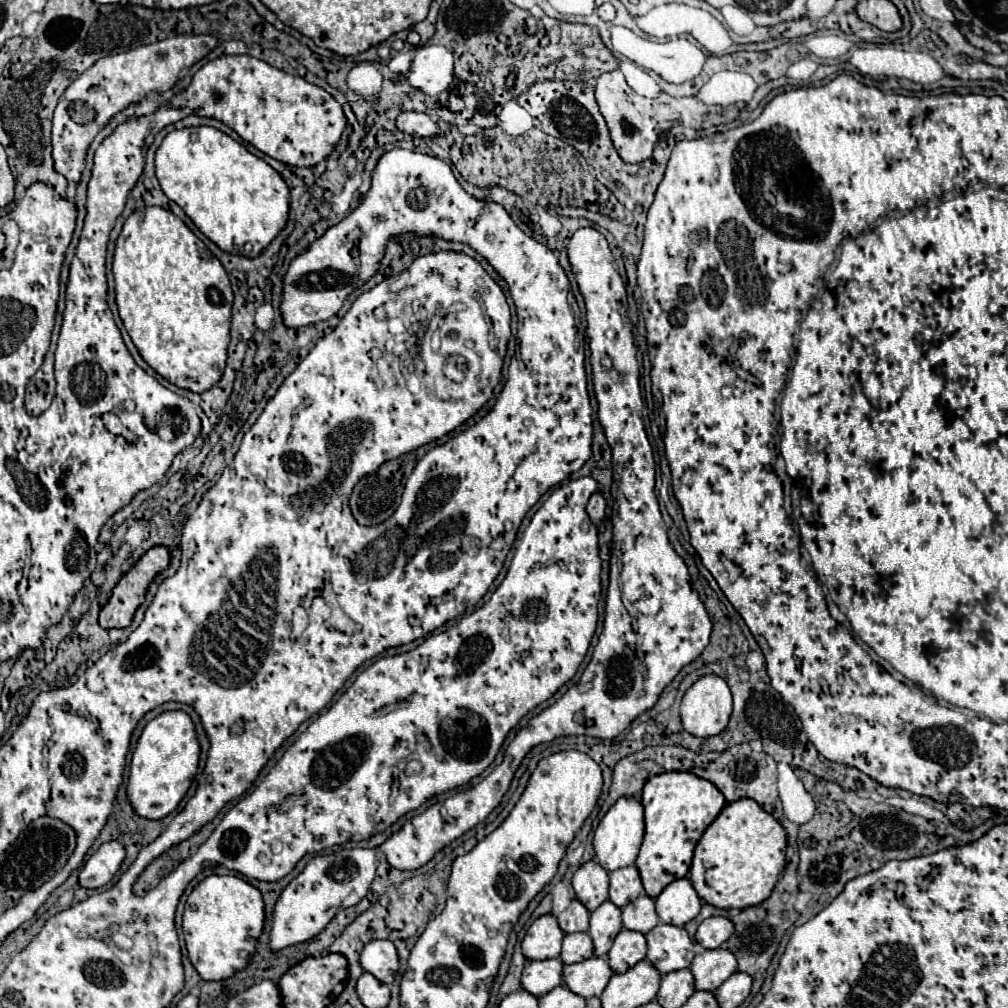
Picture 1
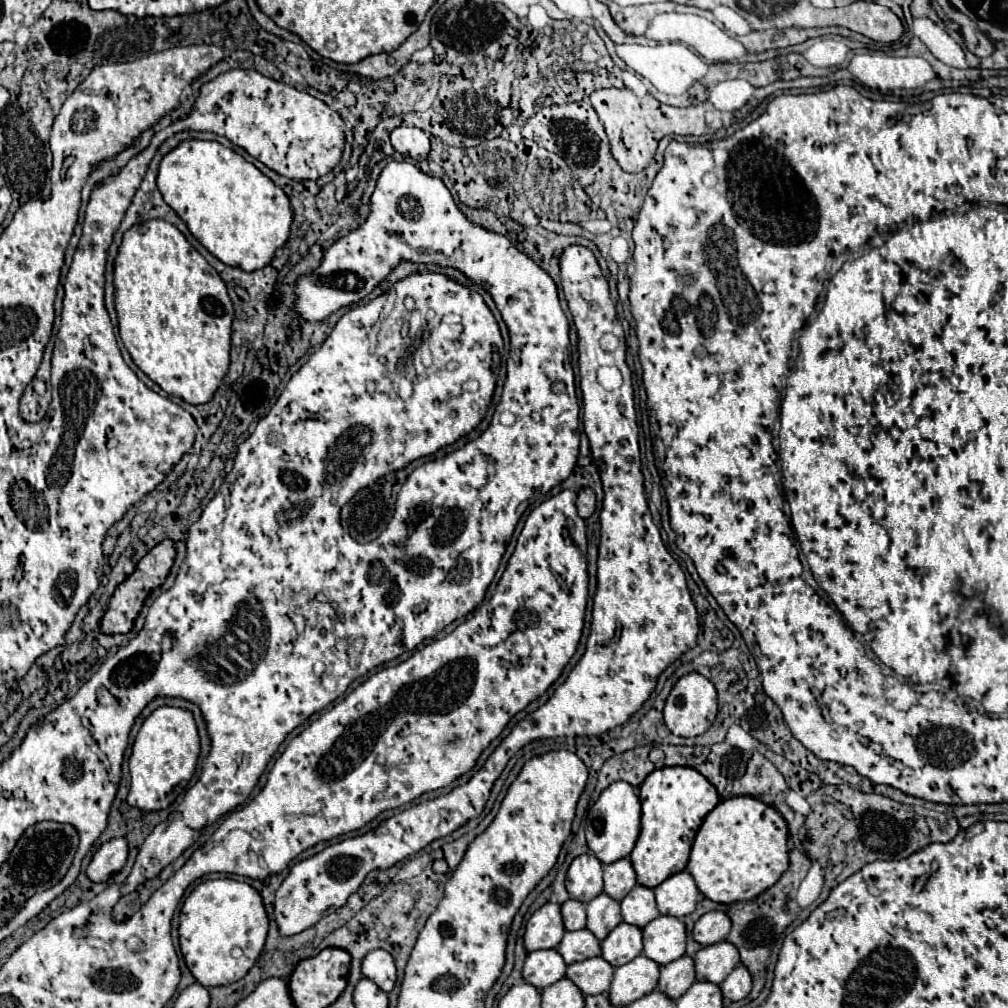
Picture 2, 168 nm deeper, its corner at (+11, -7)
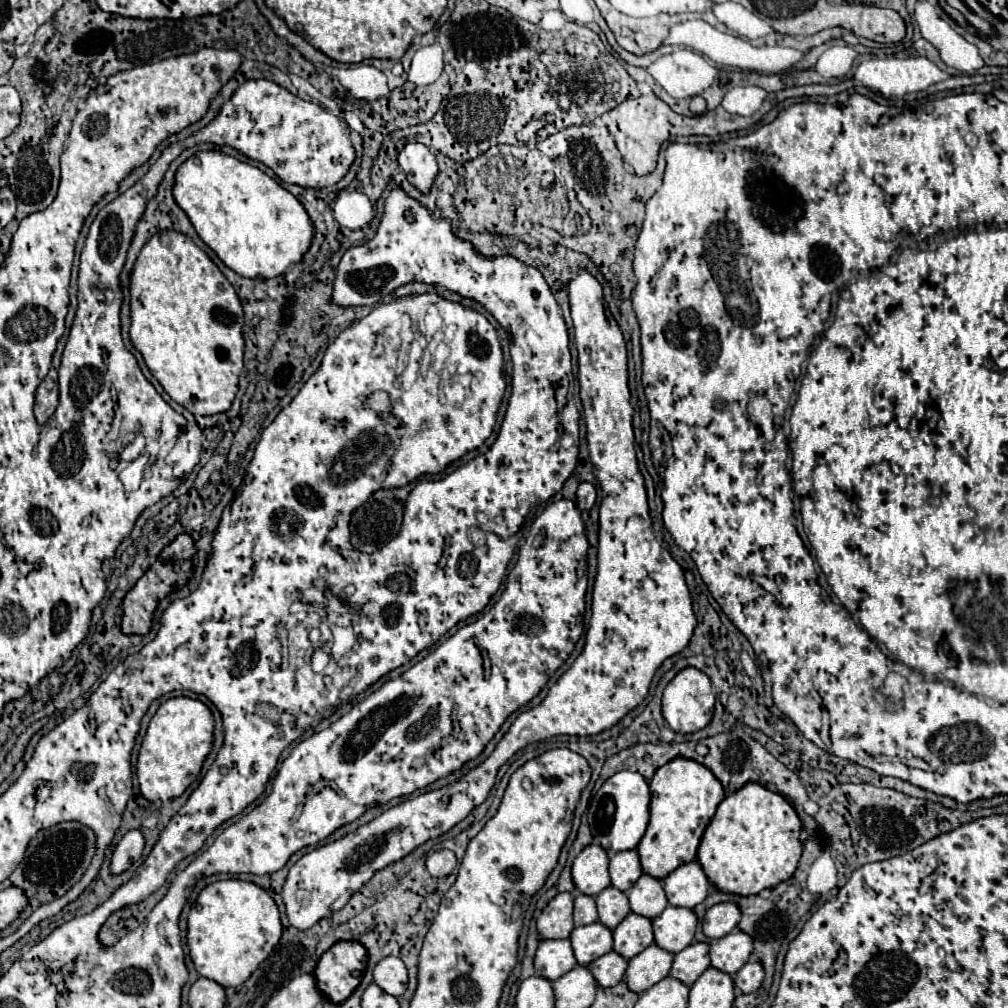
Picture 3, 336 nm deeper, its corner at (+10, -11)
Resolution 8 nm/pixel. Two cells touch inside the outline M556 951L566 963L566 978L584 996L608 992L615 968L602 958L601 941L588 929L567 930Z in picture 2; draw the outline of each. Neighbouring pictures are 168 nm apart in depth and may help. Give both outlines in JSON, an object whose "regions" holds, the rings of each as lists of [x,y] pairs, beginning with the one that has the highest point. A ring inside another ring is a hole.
{"regions":[[[[588,929],[580,931],[566,931],[562,941],[556,947],[559,955],[564,959],[564,963],[570,965],[591,957],[601,956],[601,941],[598,941]]],[[[599,956],[567,965],[565,976],[584,996],[593,996],[608,992],[614,970]]]]}

